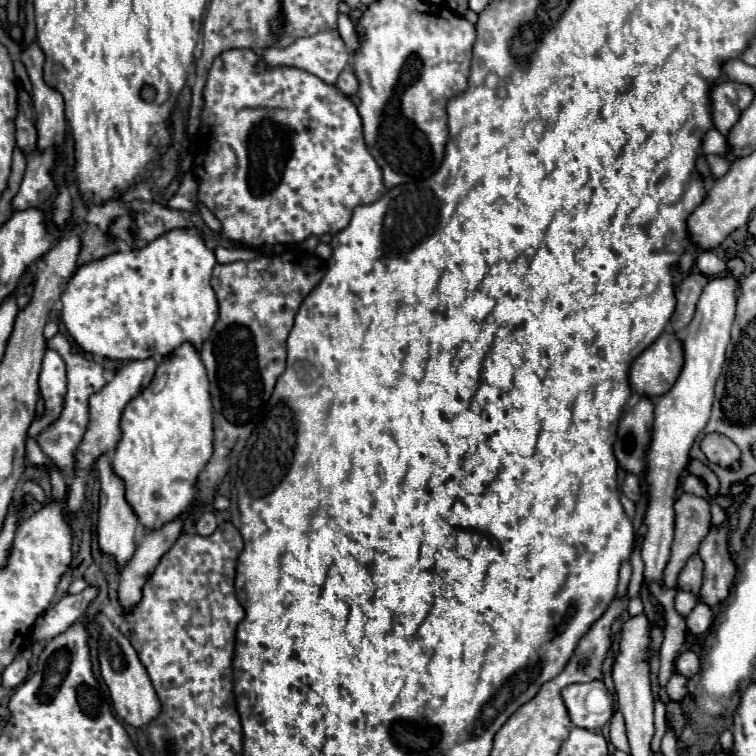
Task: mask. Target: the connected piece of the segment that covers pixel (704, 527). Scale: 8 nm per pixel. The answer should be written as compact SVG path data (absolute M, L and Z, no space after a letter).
M681 493L675 499L675 541L671 547L671 557L667 571L663 571L663 587L675 589L679 571L685 567L687 559L697 553L701 541L711 529L709 503L705 499Z

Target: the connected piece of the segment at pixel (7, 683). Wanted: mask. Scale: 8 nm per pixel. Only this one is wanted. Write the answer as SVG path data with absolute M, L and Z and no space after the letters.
M27 647L27 649L25 649L23 653L19 653L19 655L13 659L13 663L3 671L3 681L1 681L1 685L3 685L5 689L13 689L13 687L17 687L19 683L23 683L27 671L29 671L29 659L31 659L31 649Z

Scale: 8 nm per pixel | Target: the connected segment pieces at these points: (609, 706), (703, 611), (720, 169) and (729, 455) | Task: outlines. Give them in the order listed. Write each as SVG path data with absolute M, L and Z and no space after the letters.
M603 681L569 685L563 689L563 701L573 725L591 731L601 729L613 713L613 695L605 689Z
M698 602L692 612L686 618L686 626L689 633L703 635L707 633L713 621L713 613L706 604Z
M707 155L705 159L707 159L707 165L711 169L711 177L713 179L721 179L727 173L727 169L729 169L727 159L721 159L719 155Z
M719 433L705 435L701 441L701 451L711 463L719 467L727 467L735 471L739 469L739 449L725 435L719 435Z

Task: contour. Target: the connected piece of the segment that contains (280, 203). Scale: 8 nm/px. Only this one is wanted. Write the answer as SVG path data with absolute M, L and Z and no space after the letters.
M229 49L215 57L207 85L203 89L205 105L201 113L201 133L209 133L209 137L203 141L205 147L201 147L195 155L195 177L199 183L199 199L213 211L213 215L221 221L221 237L229 239L233 243L239 243L241 247L259 247L259 245L275 245L275 243L301 243L309 235L323 235L323 233L339 233L347 227L353 209L357 205L369 205L377 201L387 189L383 185L381 167L375 163L375 159L369 155L365 141L363 141L363 127L361 117L357 113L357 107L351 103L349 97L345 97L337 87L323 83L315 75L301 71L297 67L277 67L273 71L267 71L263 63L259 61L259 55L251 49Z

